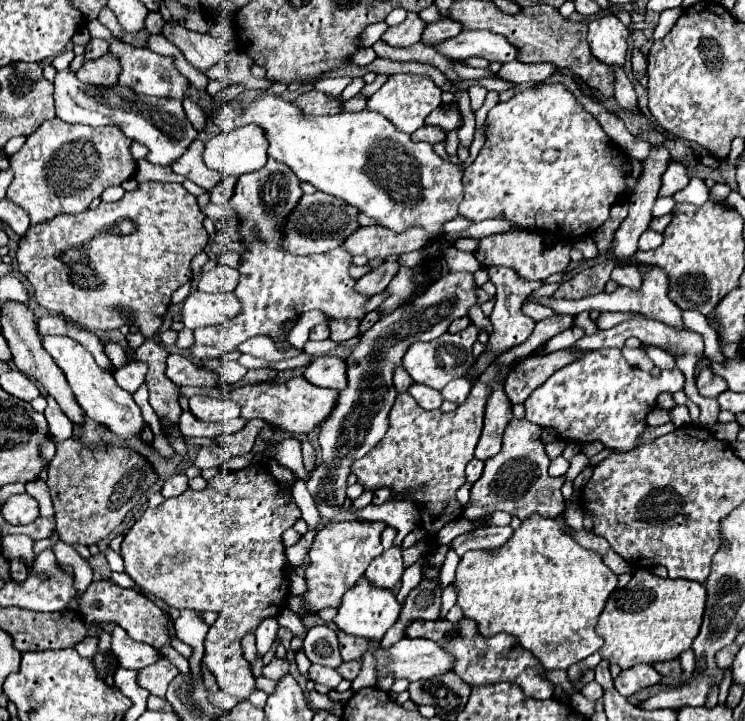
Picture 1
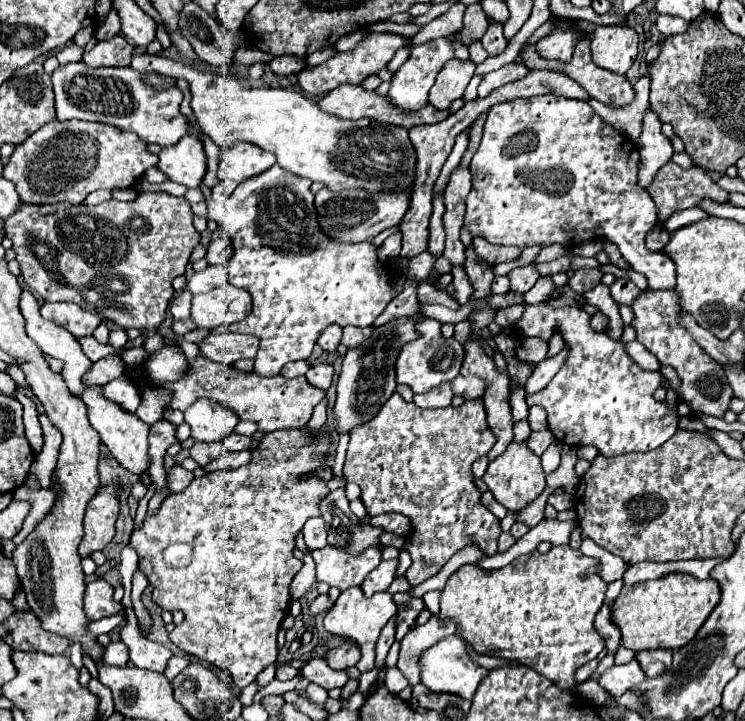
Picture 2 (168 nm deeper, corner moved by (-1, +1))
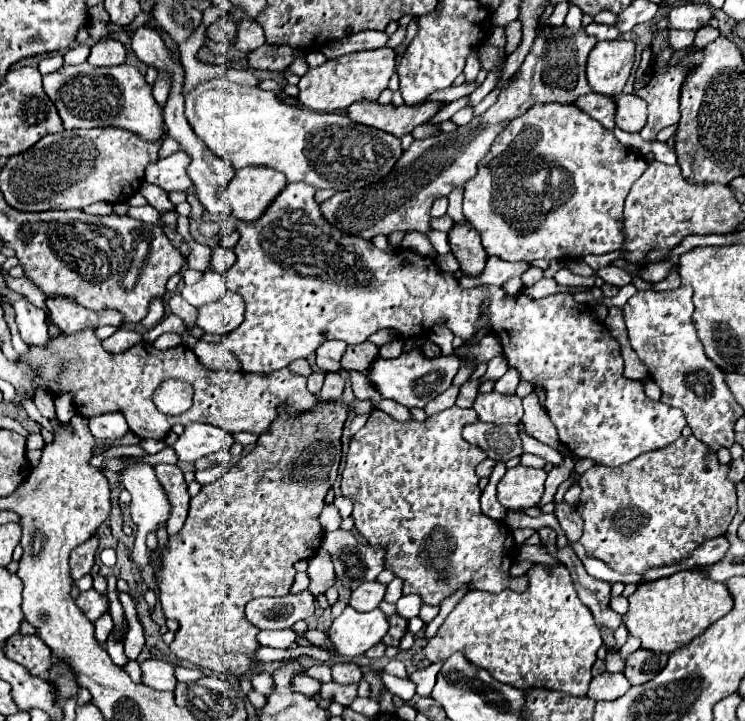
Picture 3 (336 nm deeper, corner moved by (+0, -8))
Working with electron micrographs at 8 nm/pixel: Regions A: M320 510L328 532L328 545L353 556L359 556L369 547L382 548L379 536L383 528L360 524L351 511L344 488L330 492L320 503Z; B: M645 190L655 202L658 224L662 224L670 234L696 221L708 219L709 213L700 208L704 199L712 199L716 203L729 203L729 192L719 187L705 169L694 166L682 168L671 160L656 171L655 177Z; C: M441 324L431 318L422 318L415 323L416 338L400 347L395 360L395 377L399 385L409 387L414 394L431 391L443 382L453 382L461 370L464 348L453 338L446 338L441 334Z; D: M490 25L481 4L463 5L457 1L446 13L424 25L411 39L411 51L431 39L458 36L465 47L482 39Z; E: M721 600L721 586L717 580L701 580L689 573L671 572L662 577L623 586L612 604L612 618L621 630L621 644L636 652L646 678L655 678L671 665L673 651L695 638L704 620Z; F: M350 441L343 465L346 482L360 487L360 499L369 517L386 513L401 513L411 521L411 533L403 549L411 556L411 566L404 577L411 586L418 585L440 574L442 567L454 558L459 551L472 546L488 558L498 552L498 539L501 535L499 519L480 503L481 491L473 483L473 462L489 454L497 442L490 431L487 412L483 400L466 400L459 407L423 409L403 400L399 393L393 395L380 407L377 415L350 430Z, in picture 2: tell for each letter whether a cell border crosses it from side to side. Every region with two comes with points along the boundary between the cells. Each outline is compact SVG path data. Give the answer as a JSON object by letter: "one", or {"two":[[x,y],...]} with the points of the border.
{"A":"one","B":{"two":[[699,207],[692,206],[683,210],[677,210],[662,224]]},"C":"one","D":{"two":[[466,6],[462,16],[462,26],[457,35]]},"E":{"two":[[672,651],[668,648],[648,648],[636,652]]},"F":"one"}

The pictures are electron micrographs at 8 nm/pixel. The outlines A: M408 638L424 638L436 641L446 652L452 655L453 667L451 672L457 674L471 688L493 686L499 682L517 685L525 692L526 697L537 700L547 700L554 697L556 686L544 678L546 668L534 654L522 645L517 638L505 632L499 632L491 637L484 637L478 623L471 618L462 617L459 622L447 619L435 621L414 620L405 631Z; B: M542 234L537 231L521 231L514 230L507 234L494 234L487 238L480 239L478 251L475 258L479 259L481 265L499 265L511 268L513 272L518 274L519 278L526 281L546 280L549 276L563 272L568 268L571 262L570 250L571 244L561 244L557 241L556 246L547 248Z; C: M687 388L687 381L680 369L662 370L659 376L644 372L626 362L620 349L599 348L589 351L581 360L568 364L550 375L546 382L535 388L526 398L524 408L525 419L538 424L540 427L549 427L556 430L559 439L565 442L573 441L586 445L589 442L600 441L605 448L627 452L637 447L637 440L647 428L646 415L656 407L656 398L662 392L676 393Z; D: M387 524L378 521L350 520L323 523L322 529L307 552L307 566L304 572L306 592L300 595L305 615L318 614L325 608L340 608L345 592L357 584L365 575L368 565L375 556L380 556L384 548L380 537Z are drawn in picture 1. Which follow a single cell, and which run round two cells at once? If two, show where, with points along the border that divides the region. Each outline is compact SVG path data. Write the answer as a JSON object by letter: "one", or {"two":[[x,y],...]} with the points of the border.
{"A":"one","B":"one","C":"one","D":"one"}

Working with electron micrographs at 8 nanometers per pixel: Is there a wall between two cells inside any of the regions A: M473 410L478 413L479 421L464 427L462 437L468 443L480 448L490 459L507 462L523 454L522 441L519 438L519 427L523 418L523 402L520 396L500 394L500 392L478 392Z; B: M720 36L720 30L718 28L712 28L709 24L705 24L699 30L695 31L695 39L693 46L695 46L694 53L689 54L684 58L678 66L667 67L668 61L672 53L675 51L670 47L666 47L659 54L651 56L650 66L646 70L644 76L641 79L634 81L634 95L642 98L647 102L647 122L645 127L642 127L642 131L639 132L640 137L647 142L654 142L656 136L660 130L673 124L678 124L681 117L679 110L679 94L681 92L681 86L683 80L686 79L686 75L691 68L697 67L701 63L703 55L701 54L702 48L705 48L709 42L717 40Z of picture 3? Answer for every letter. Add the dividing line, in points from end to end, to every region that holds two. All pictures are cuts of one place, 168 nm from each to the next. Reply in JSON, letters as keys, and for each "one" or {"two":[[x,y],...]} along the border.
{"A":{"two":[[479,421],[499,424],[519,425]]},"B":"one"}

